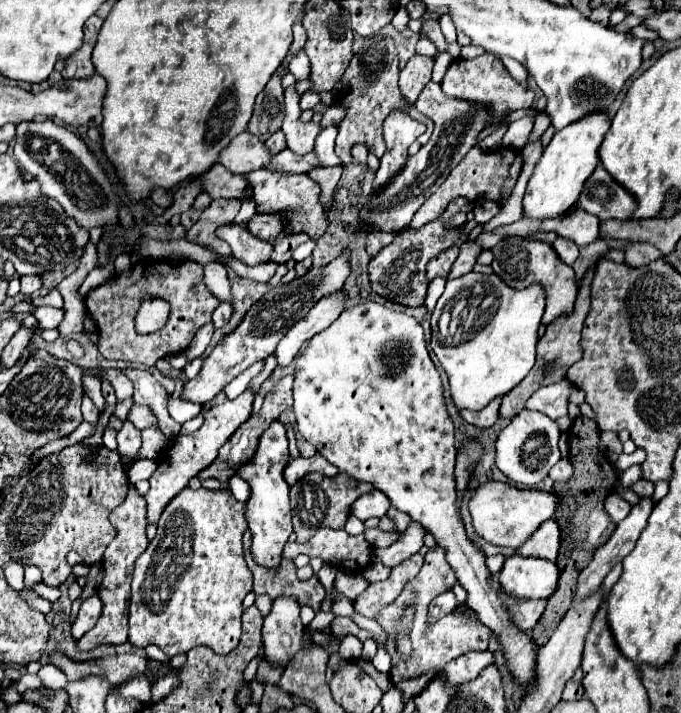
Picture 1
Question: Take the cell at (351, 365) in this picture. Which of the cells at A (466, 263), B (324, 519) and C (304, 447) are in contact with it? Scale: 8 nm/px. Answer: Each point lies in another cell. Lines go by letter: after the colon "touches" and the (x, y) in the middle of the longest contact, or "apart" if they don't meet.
A: apart
B: touches (357, 479)
C: touches (307, 441)

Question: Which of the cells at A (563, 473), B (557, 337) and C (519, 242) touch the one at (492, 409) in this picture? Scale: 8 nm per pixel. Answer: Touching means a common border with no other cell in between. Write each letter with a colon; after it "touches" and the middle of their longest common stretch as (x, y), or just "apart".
A: apart
B: touches (500, 406)
C: apart

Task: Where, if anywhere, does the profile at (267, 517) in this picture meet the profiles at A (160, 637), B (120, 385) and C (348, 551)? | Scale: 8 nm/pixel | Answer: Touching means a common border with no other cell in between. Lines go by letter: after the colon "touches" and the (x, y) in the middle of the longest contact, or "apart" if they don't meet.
A: touches (244, 515)
B: apart
C: touches (283, 548)

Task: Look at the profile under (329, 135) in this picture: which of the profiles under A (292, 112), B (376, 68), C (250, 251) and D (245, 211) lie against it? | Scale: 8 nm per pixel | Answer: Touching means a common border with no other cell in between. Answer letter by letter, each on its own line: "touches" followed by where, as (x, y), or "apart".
A: touches (315, 138)
B: touches (334, 145)
C: apart
D: apart

